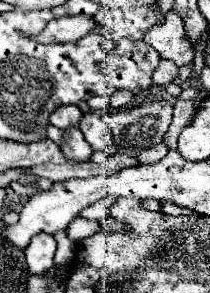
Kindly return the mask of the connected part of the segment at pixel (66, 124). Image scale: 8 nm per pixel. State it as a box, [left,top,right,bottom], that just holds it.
[49,105,83,129]

